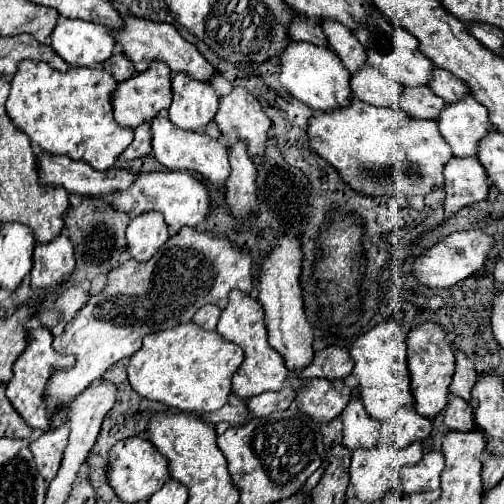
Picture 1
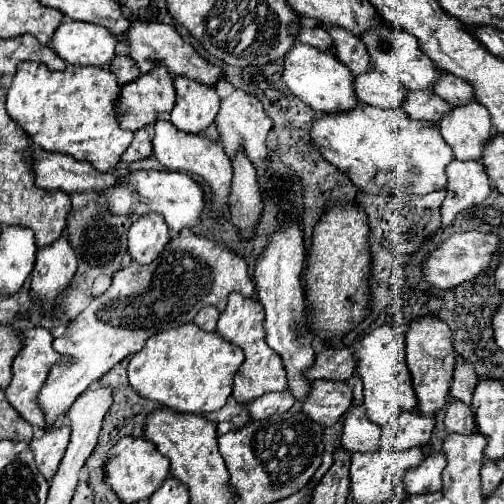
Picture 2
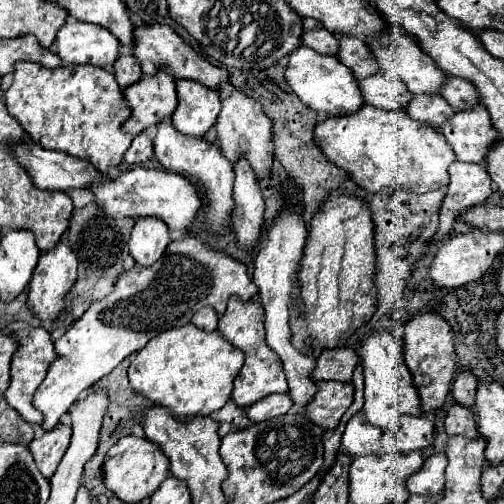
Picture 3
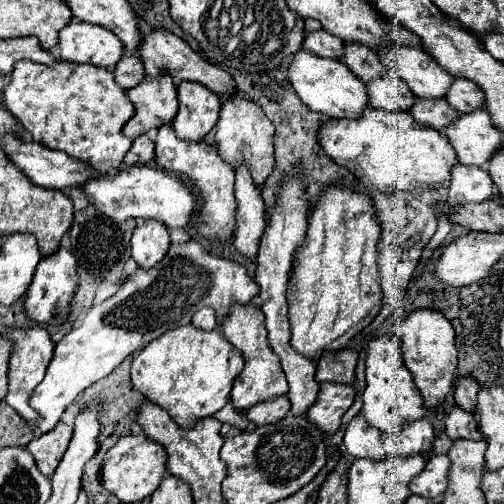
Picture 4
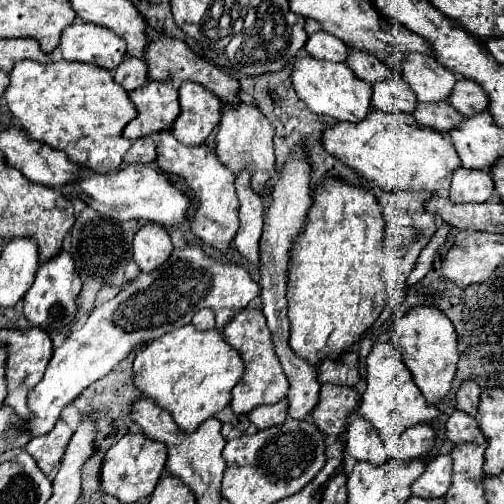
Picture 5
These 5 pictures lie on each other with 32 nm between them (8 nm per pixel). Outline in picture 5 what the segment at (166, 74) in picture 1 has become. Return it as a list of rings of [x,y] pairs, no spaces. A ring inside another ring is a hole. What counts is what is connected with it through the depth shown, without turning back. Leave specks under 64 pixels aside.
[[[148,80],[136,92],[130,92],[130,100],[138,108],[138,116],[124,128],[128,140],[138,140],[154,132],[170,130],[180,114],[178,90],[172,82]]]

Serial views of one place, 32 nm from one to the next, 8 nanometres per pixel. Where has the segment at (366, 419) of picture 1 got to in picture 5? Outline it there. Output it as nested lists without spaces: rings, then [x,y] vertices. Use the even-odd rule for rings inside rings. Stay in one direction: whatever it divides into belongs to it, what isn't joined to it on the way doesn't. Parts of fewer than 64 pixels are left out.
[[[352,420],[346,432],[346,452],[356,460],[380,466],[388,460],[384,452],[384,442],[378,432],[366,420]]]

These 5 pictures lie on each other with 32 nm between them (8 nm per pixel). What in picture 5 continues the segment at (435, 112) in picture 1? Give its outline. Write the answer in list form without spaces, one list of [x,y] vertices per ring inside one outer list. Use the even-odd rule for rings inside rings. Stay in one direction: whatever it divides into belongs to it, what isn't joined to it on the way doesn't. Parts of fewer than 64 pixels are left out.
[[[448,102],[446,104],[418,104],[414,118],[422,126],[438,130],[438,132],[450,132],[450,128],[456,128],[464,120],[464,116],[456,108],[452,108]]]

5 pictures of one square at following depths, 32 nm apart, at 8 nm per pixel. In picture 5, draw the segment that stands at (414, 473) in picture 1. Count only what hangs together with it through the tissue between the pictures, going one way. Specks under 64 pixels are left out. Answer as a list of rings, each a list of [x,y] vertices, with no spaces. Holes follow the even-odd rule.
[[[436,456],[426,464],[426,472],[412,484],[418,498],[442,498],[452,484],[452,458]]]

